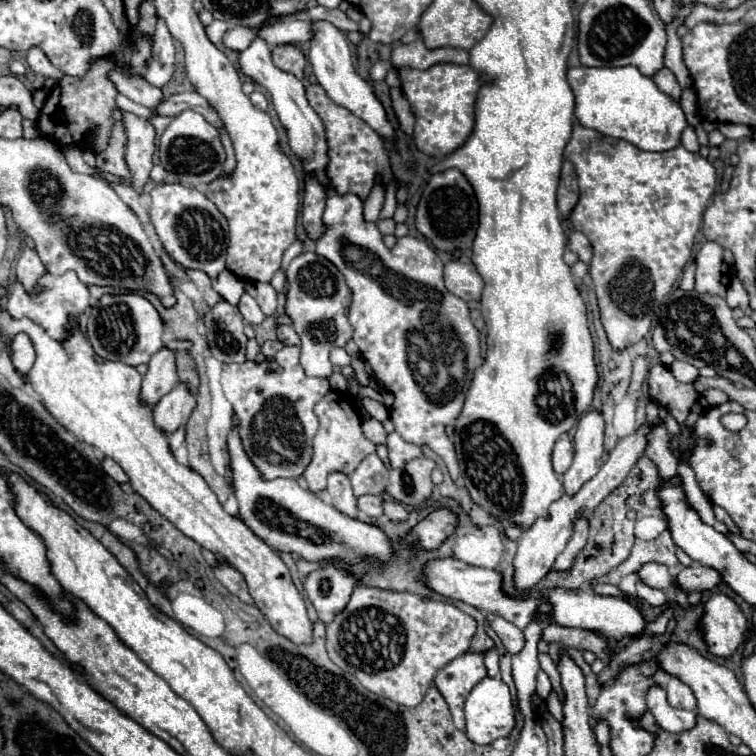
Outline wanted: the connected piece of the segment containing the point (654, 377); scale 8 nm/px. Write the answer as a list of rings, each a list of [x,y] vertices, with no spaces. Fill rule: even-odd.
[[[653,366],[649,372],[649,394],[651,400],[659,406],[667,406],[673,418],[681,424],[681,448],[689,446],[689,430],[683,426],[689,414],[689,408],[697,400],[697,390],[693,384],[681,384],[673,378],[673,374],[665,366]]]

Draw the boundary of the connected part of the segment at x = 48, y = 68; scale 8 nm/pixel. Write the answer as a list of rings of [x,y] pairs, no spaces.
[[[37,48],[29,50],[29,52],[27,52],[27,56],[25,56],[25,60],[27,60],[29,68],[31,68],[35,74],[43,74],[43,76],[53,78],[53,80],[61,78],[61,74],[63,74],[61,70],[57,70],[57,68],[55,68],[47,58],[45,58],[43,50],[37,50]]]

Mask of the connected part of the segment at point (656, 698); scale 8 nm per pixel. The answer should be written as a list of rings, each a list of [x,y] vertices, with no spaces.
[[[651,688],[647,692],[647,706],[651,710],[651,714],[655,716],[657,724],[671,734],[681,734],[685,730],[691,730],[697,724],[697,714],[689,712],[689,710],[677,710],[671,708],[667,698],[665,698],[665,690],[663,688]]]

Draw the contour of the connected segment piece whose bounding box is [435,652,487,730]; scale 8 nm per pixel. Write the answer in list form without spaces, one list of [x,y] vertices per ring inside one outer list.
[[[467,652],[461,658],[455,658],[437,672],[435,686],[441,690],[443,698],[449,704],[449,710],[453,714],[453,722],[459,730],[465,730],[465,716],[463,716],[463,704],[473,690],[475,684],[479,684],[487,676],[483,656]]]

